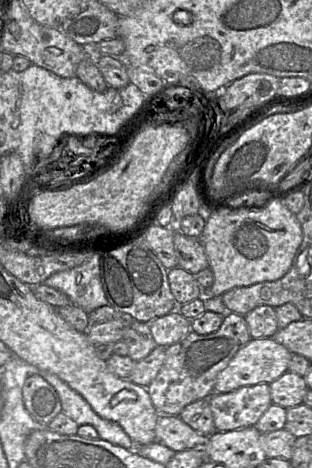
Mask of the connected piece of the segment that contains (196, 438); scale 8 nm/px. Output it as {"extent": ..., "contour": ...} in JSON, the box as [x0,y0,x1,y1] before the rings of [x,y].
{"extent":[156,414,208,452],"contour":[[[159,414],[156,441],[175,452],[192,448],[202,448],[208,436],[204,436],[182,421],[179,416]]]}

